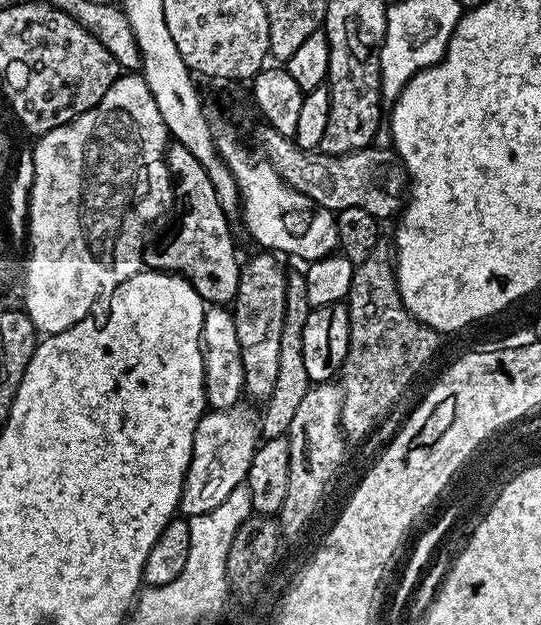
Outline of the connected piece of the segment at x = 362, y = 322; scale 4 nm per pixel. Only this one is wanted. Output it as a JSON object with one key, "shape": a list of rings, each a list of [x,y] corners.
{"shape":[[[379,242],[375,250],[364,262],[353,270],[353,281],[347,297],[349,310],[349,345],[347,358],[339,373],[341,390],[341,430],[350,441],[361,440],[377,424],[377,419],[396,402],[401,391],[413,380],[413,375],[437,352],[439,333],[435,329],[421,324],[408,310],[401,300],[397,285],[397,269],[395,252],[385,242]]]}

